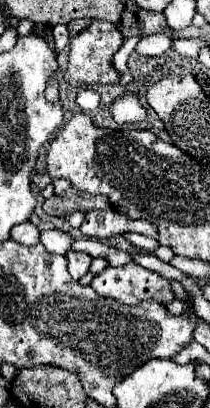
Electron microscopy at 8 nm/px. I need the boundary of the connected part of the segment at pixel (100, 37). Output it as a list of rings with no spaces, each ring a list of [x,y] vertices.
[[[95,20],[95,26],[89,26],[73,40],[69,54],[69,70],[66,71],[65,79],[77,88],[93,84],[117,84],[119,72],[113,68],[113,56],[121,44],[123,36],[115,24]]]

